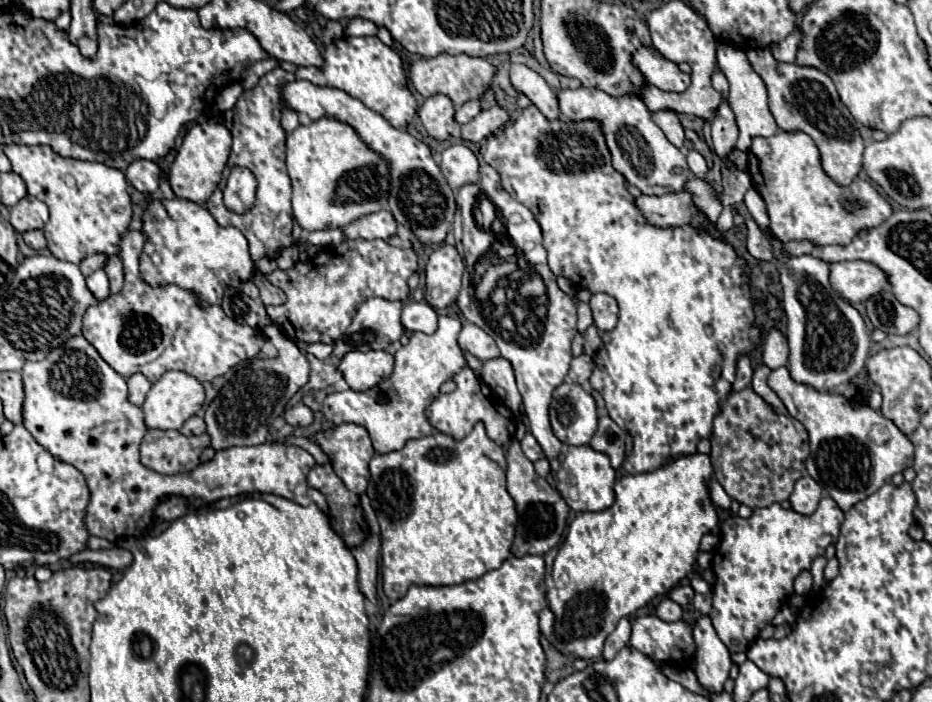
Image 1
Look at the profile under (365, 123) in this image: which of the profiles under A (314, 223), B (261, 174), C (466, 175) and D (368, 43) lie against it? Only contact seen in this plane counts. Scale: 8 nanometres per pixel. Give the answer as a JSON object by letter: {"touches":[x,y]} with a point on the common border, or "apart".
{"A":{"touches":[368,147]},"B":{"touches":[280,88]},"C":{"touches":[444,176]},"D":{"touches":[355,98]}}

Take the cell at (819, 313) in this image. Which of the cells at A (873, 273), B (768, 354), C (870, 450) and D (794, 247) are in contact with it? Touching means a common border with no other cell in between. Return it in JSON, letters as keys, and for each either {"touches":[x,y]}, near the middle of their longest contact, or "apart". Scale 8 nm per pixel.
{"A":{"touches":[834,288]},"B":{"touches":[788,349]},"C":{"touches":[807,384]},"D":{"touches":[797,255]}}

